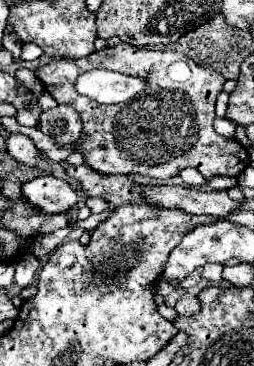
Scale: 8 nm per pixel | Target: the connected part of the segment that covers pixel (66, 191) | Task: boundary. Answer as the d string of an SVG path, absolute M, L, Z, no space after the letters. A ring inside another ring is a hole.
M37 177L23 183L23 195L45 213L67 213L77 207L79 191L59 177Z

